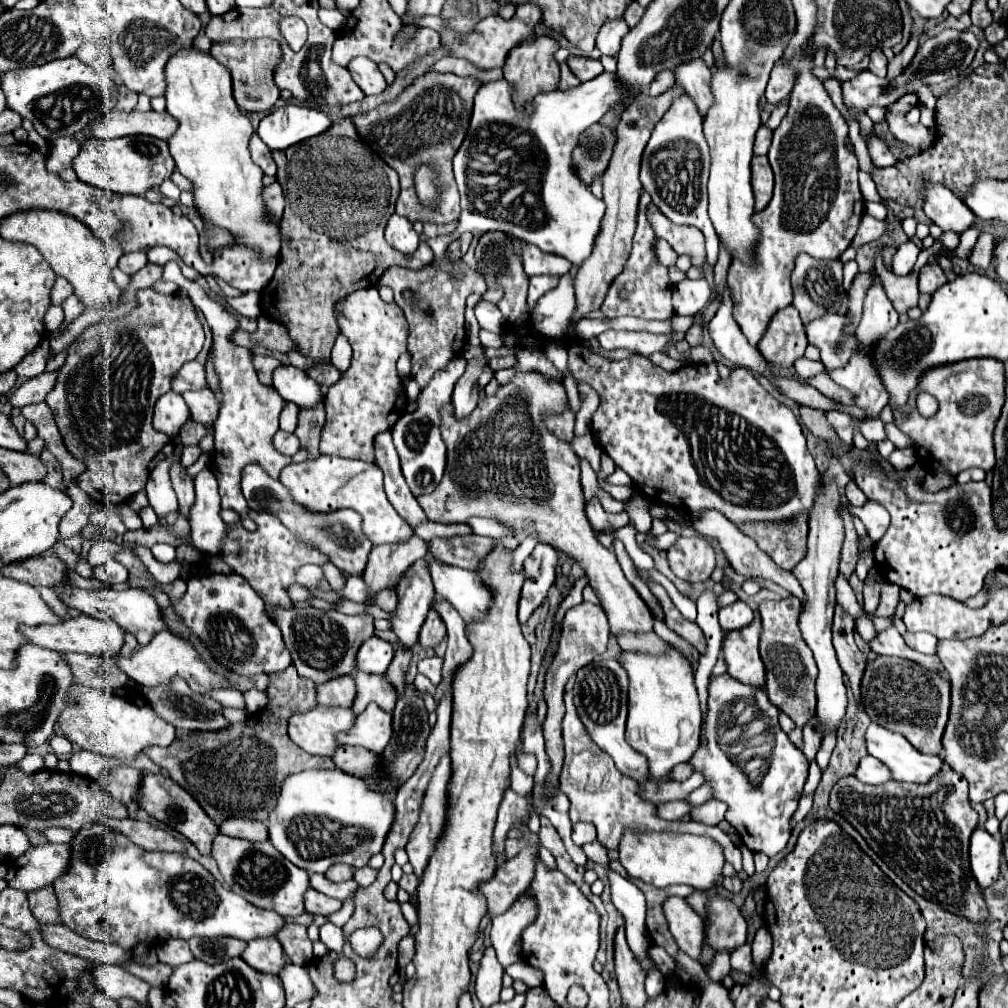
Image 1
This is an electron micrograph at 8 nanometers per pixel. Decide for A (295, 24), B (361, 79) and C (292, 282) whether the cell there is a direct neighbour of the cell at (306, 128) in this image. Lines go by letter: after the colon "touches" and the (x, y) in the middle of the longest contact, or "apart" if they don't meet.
A: apart
B: apart
C: touches (305, 139)

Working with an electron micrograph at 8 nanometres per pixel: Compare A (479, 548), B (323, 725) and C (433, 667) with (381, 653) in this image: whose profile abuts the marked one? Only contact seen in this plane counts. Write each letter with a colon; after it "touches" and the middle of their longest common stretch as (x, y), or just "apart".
A: apart
B: apart
C: apart

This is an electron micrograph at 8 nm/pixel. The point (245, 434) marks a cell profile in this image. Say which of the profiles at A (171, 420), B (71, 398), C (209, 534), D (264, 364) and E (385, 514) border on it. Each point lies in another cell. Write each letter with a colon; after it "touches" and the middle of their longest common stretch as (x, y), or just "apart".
A: apart
B: touches (192, 302)
C: touches (217, 486)
D: touches (257, 374)
E: touches (283, 468)

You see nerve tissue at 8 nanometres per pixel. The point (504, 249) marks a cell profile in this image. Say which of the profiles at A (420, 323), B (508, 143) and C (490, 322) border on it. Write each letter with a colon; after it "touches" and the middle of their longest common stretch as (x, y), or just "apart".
A: touches (482, 276)
B: touches (500, 231)
C: touches (502, 314)

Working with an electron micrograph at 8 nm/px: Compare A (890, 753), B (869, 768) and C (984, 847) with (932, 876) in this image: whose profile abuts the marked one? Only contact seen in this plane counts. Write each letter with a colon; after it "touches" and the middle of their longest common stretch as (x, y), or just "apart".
A: touches (918, 782)
B: touches (868, 783)
C: touches (969, 861)

